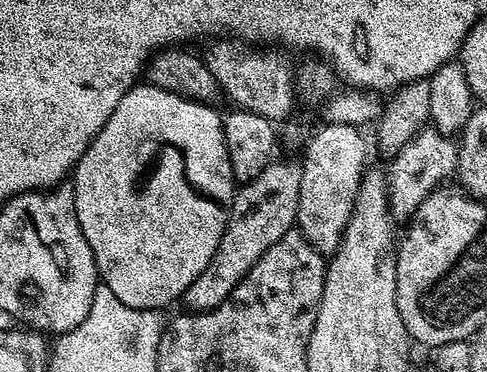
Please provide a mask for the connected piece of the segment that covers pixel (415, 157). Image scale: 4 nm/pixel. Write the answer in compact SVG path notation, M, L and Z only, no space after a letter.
M423 127L415 137L409 139L398 154L390 158L389 176L387 178L387 208L394 220L406 222L425 203L425 199L433 190L444 184L446 177L454 178L459 168L459 147L448 134L439 133L433 127Z

